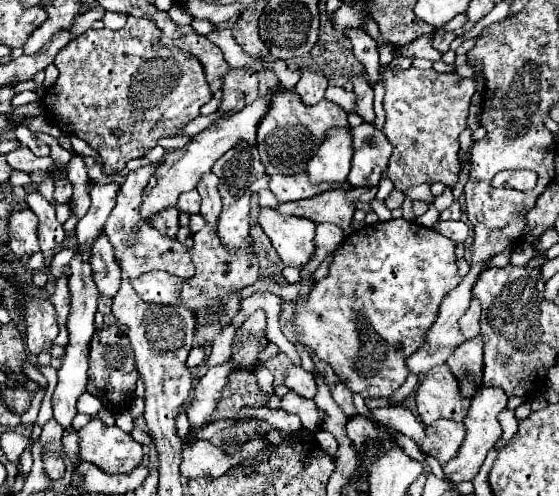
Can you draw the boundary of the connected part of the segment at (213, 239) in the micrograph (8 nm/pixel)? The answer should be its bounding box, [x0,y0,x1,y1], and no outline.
[133,225,259,347]

